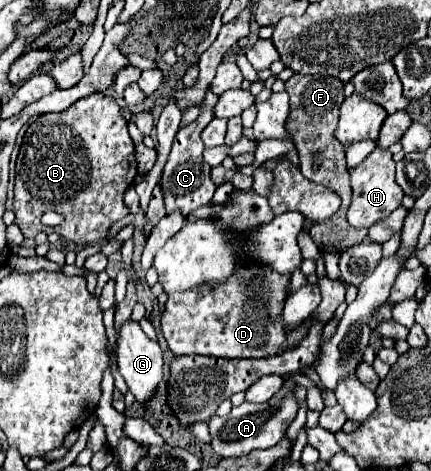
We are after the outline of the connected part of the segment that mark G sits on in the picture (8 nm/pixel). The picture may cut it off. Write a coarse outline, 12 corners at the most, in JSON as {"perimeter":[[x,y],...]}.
{"perimeter":[[137,323],[121,327],[119,373],[145,407],[163,379],[163,351]]}

